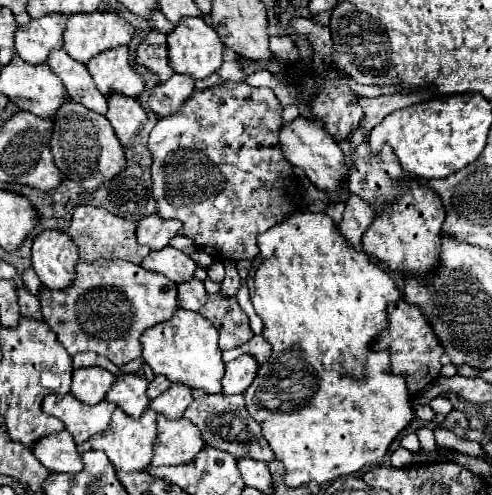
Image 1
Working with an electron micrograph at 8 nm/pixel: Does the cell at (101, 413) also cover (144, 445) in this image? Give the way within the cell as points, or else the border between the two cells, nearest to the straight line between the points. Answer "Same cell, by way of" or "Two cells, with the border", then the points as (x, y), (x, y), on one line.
Two cells, with the border (89, 440), (92, 436), (100, 435), (102, 432), (104, 432), (104, 430), (108, 429), (113, 413), (115, 412), (115, 409), (117, 407)

